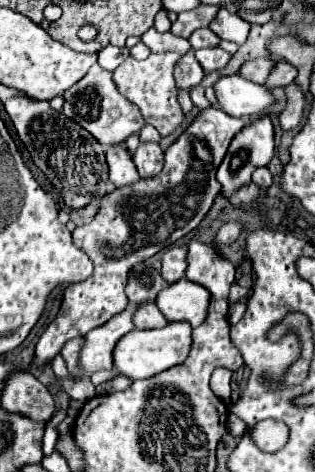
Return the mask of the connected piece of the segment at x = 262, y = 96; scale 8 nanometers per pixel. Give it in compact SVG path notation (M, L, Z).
M227 75L221 77L215 85L215 95L221 109L233 117L253 117L263 113L271 103L273 97L263 85L255 85L241 75Z

